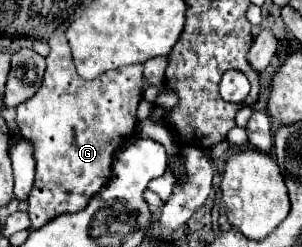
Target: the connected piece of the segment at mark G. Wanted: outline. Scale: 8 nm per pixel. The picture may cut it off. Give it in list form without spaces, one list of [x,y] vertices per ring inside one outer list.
[[[56,34],[48,40],[50,54],[46,56],[46,72],[40,90],[20,106],[16,106],[16,122],[20,134],[26,142],[32,144],[32,154],[36,160],[36,182],[28,198],[28,216],[32,228],[42,228],[60,214],[74,214],[88,206],[90,198],[110,180],[112,160],[116,150],[136,132],[136,106],[144,92],[144,74],[142,64],[122,66],[110,70],[94,80],[84,80],[76,74],[70,46],[64,34]]]

